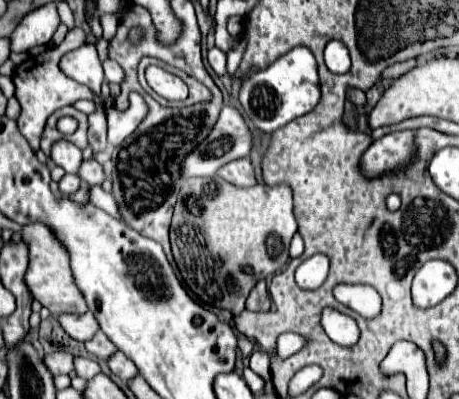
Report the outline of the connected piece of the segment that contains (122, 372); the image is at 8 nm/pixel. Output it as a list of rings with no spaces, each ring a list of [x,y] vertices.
[[[115,351],[115,353],[107,359],[107,365],[109,365],[111,373],[117,375],[119,379],[123,379],[123,381],[129,381],[131,377],[137,375],[137,369],[135,369],[133,361],[129,361],[121,351]]]

